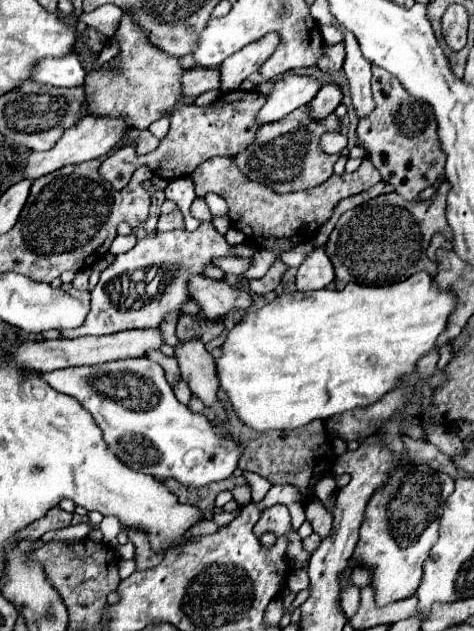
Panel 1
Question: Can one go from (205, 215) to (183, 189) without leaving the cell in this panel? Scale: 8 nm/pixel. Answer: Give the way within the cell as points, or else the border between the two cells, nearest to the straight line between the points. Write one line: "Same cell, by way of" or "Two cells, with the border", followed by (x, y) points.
Two cells, with the border (197, 197), (194, 200), (194, 203), (191, 205), (191, 215), (196, 220), (199, 220), (201, 223)

